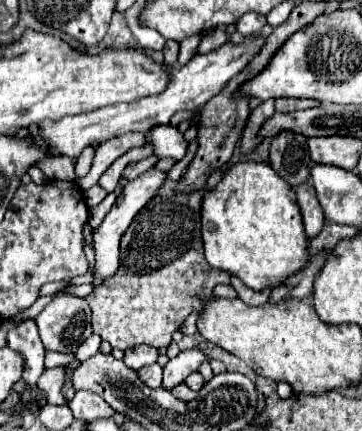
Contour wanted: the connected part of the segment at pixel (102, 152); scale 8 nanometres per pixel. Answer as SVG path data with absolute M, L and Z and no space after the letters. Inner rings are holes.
M124 134L124 136L120 136L120 138L112 138L112 140L108 140L108 142L102 142L102 144L96 148L96 156L94 156L94 162L92 162L90 172L86 174L86 178L80 180L82 190L86 190L86 188L90 188L92 184L96 184L98 178L102 176L102 172L104 172L120 154L124 154L128 148L134 148L134 146L144 144L142 138L144 138L142 134Z

